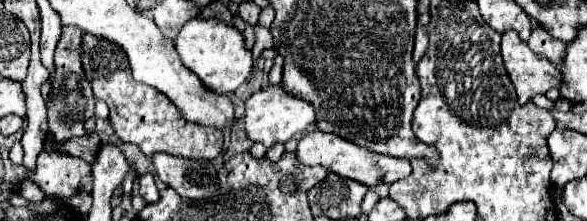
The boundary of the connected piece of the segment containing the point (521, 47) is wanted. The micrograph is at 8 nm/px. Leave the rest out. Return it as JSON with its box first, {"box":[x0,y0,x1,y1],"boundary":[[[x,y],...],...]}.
{"box":[502,33,562,105],"boundary":[[[518,33],[502,35],[502,57],[522,105],[526,105],[534,95],[544,95],[548,89],[562,83],[562,75],[556,65],[530,51]]]}

